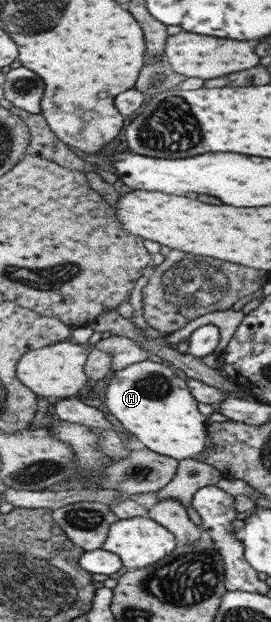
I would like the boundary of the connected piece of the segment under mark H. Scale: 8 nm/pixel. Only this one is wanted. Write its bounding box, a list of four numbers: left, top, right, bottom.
[103,358,207,461]

